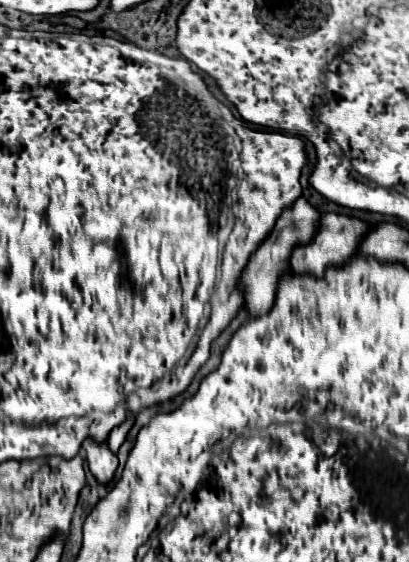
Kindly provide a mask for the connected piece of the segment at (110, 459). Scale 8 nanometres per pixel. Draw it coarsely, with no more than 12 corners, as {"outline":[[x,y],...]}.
{"outline":[[84,443],[92,475],[100,485],[114,477],[116,455],[106,443]]}

